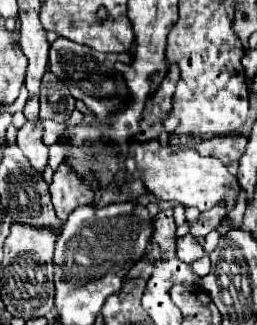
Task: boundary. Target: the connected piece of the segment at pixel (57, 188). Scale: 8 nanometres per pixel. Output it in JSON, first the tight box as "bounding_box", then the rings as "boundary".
{"bounding_box":[50,161,94,221],"boundary":[[[64,161],[52,177],[50,183],[50,195],[54,203],[54,211],[60,221],[66,221],[68,215],[80,207],[94,201],[94,191],[90,185],[86,185],[72,169],[68,161]]]}

